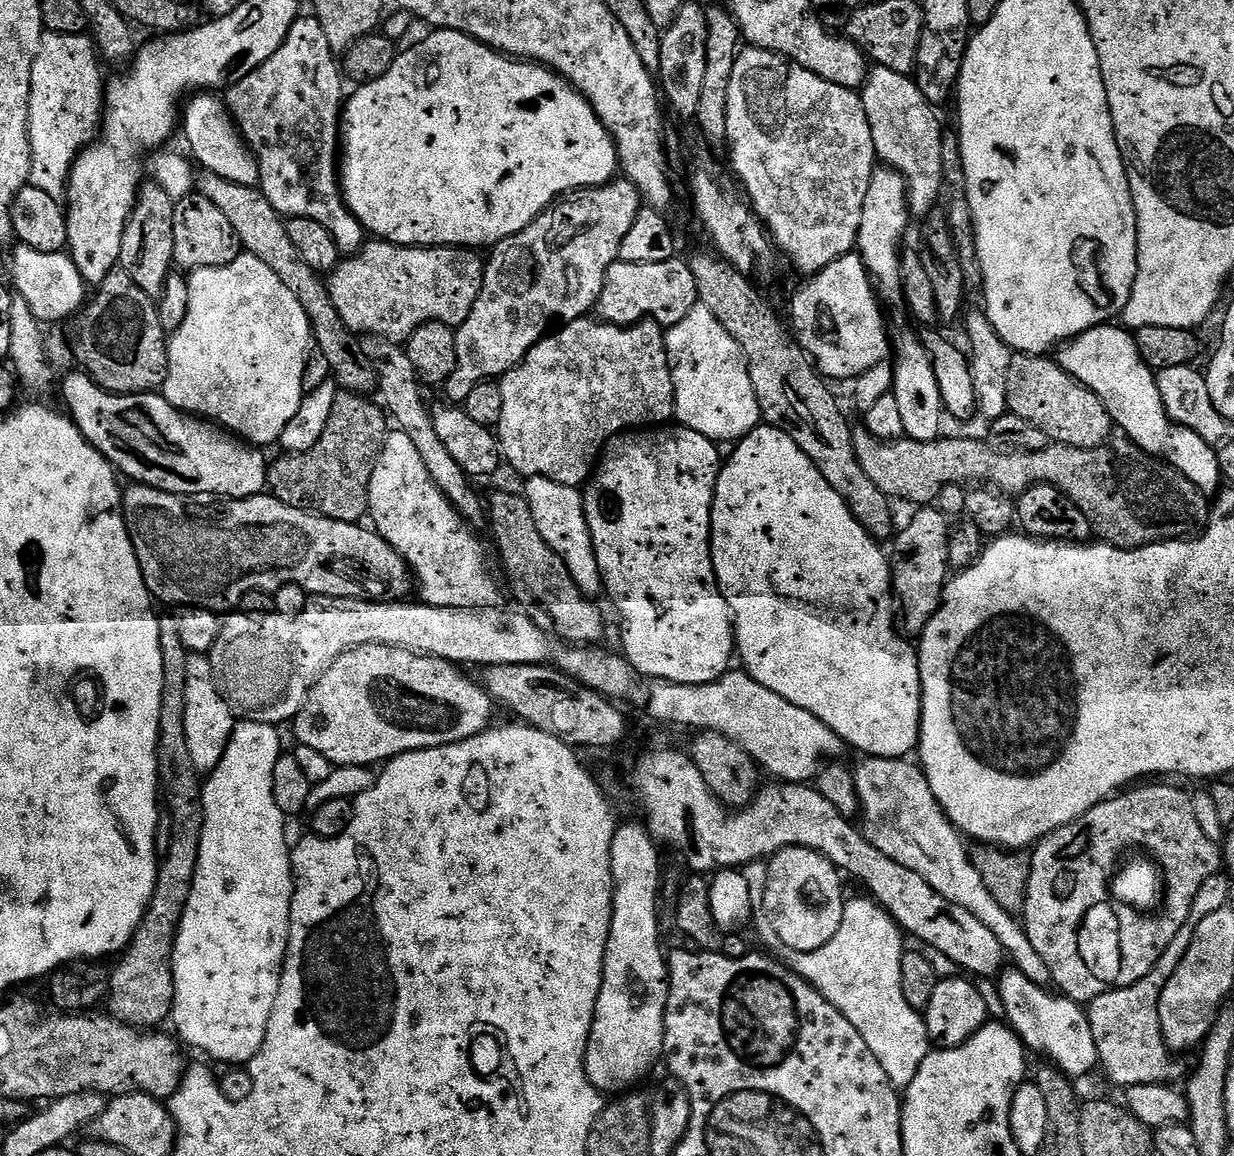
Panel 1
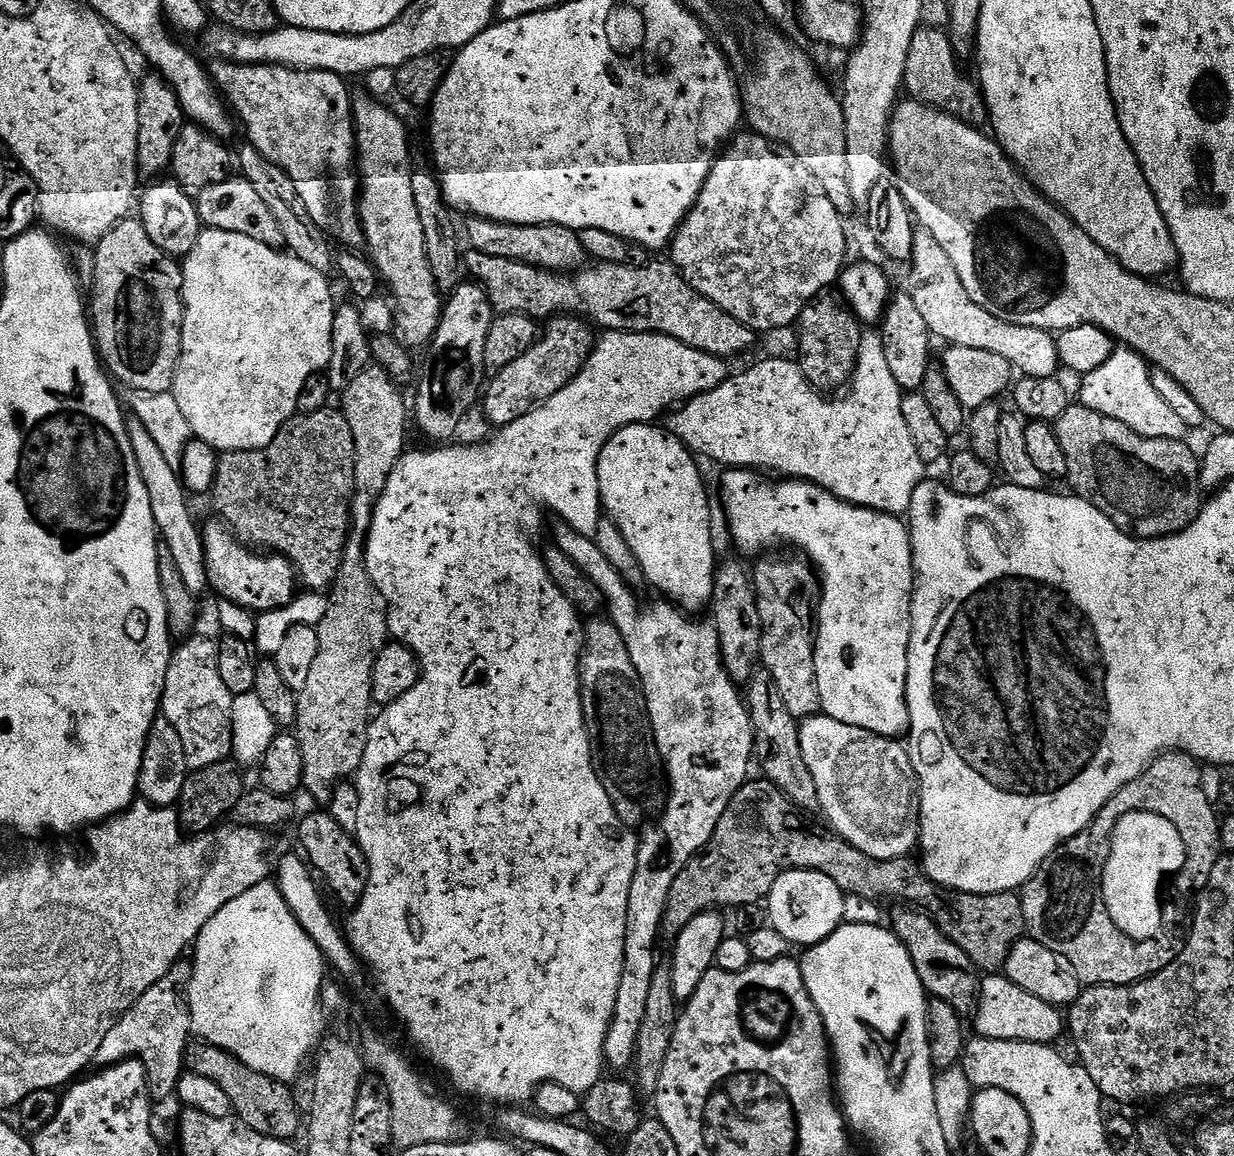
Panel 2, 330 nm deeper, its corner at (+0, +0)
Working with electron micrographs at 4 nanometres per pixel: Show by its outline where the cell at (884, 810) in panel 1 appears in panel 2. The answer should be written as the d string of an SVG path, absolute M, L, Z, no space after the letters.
M826 715L810 716L800 724L800 741L802 742L802 758L806 758L806 766L810 775L814 777L814 783L818 786L819 811L824 812L823 819L830 825L831 831L837 832L850 846L862 850L875 860L899 860L907 857L911 848L915 849L920 843L920 789L916 779L916 771L912 765L912 755L907 747L899 739L890 736L879 736L873 732L862 730L858 726L850 726L846 722L838 722Z

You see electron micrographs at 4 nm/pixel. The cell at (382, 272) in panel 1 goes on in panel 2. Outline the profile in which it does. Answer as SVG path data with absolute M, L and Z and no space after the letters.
M469 251L466 256L466 272L477 284L483 284L490 298L493 309L499 314L526 314L537 322L547 321L557 314L571 314L591 322L597 329L609 332L657 332L663 336L674 338L694 350L702 350L711 356L729 358L740 356L752 348L752 343L758 340L757 333L747 328L738 318L726 314L710 298L698 294L690 282L678 271L676 265L667 259L653 259L647 264L631 268L617 264L597 263L596 268L581 267L571 274L549 272L537 264L527 264L521 260L510 258L494 258L494 254L482 254Z

